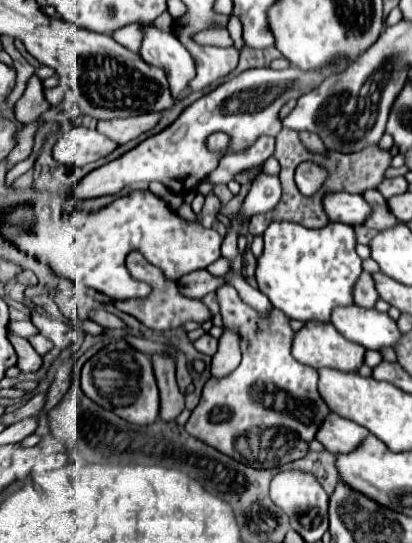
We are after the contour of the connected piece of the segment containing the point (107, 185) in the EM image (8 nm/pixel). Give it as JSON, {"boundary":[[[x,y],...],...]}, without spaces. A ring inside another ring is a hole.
{"boundary":[[[337,61],[333,67],[327,67],[323,71],[301,71],[299,67],[289,67],[283,71],[275,71],[275,69],[247,69],[243,73],[239,73],[237,77],[227,79],[225,83],[221,83],[217,89],[213,89],[211,93],[203,95],[201,99],[197,99],[195,103],[191,103],[169,127],[165,127],[163,131],[147,137],[145,141],[141,141],[137,147],[129,149],[127,153],[123,153],[119,159],[109,161],[97,169],[93,169],[91,173],[87,173],[79,185],[73,189],[73,197],[75,199],[95,199],[95,197],[103,197],[103,195],[113,195],[123,191],[125,187],[129,187],[129,183],[151,183],[151,181],[159,181],[165,187],[169,187],[175,193],[187,193],[191,191],[195,185],[199,185],[203,179],[207,179],[219,161],[217,153],[207,151],[205,147],[205,139],[215,133],[215,131],[223,131],[231,135],[231,147],[235,151],[249,147],[259,135],[277,135],[281,131],[281,119],[279,119],[279,111],[281,107],[289,101],[289,99],[297,99],[301,95],[305,95],[307,91],[315,89],[323,79],[327,79],[333,73],[339,73],[347,67],[345,61]]]}

